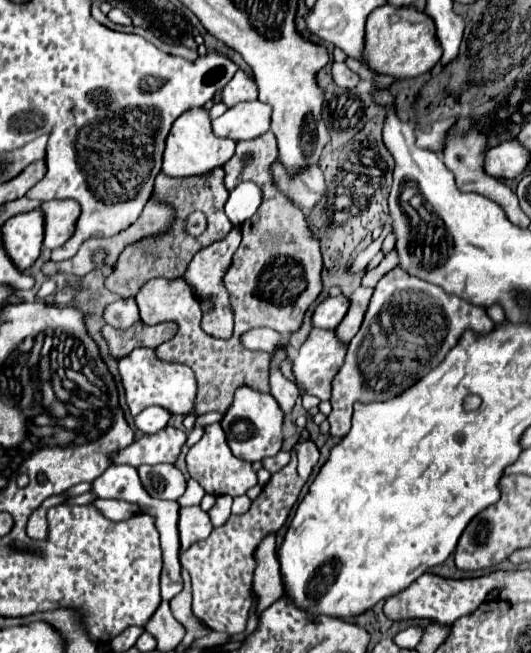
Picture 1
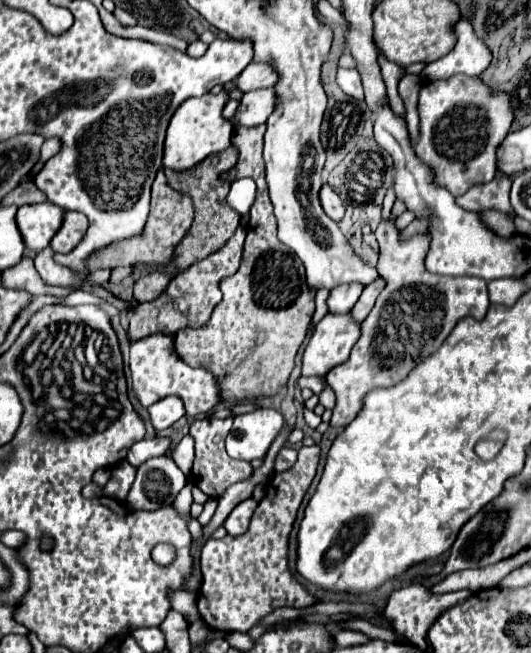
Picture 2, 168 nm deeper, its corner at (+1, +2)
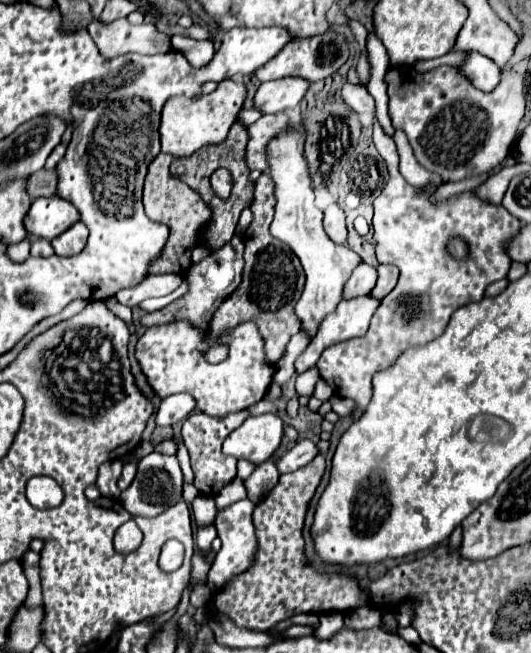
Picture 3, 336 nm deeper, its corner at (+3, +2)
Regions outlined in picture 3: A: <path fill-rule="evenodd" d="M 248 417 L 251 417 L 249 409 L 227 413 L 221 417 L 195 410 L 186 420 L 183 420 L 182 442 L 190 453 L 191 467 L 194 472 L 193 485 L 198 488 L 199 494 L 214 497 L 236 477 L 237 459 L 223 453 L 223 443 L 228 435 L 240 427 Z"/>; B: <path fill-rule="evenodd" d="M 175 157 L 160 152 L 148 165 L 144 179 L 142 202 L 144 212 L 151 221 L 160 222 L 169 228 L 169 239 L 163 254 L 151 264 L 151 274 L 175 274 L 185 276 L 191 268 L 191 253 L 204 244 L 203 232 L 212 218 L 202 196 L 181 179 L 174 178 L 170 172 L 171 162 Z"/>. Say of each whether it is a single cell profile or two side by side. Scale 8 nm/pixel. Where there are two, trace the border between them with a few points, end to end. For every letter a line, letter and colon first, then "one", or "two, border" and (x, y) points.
A: one
B: one

